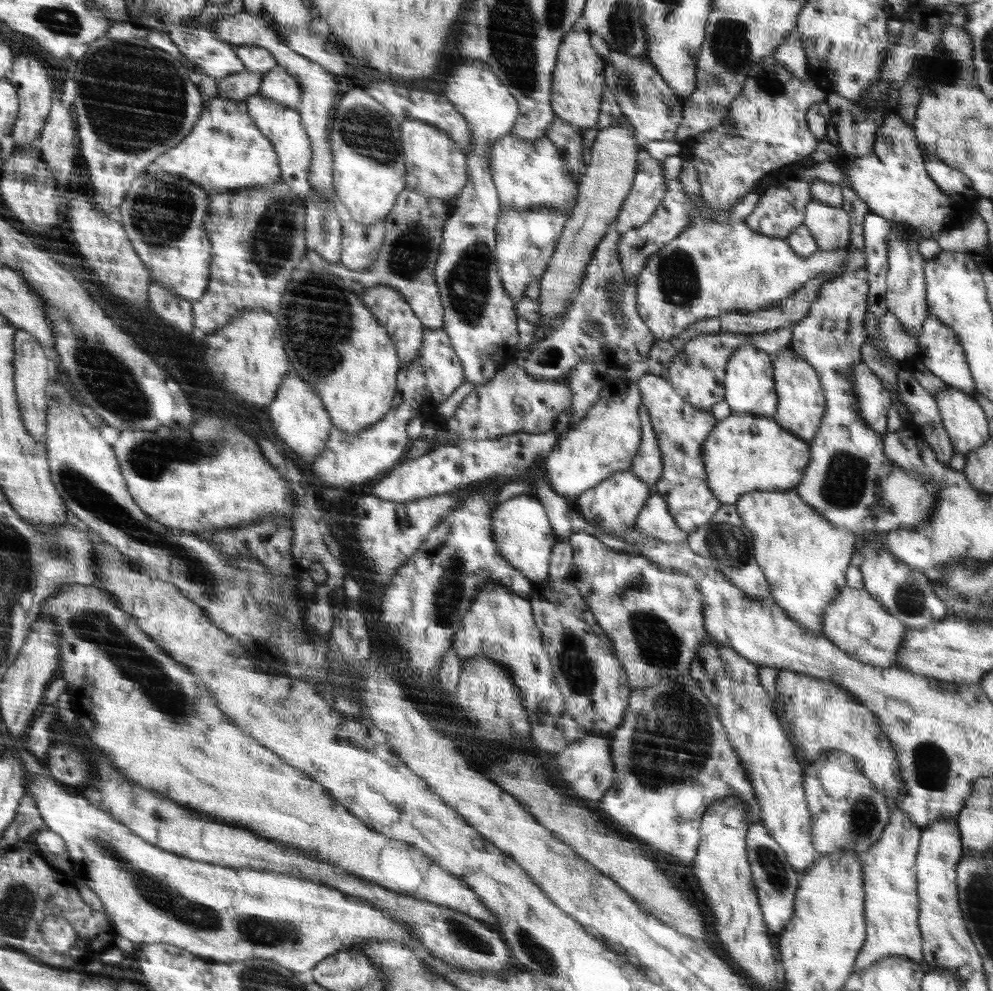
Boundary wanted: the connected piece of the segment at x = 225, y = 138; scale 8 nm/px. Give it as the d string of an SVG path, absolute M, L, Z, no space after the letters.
M244 101L214 102L205 105L200 122L192 134L156 162L155 169L184 175L215 197L240 191L250 185L270 185L281 176L282 166L272 142L255 125Z

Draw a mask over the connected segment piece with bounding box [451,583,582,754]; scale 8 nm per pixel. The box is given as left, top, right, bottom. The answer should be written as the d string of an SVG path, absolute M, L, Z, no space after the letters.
M500 583L482 586L476 590L476 597L472 599L471 608L468 608L461 627L452 638L451 647L456 649L462 664L476 655L488 655L510 669L527 708L528 718L531 718L531 724L536 724L536 732L531 734L532 742L538 750L556 754L582 736L578 736L575 718L567 712L566 700L559 690L550 655L543 645L542 632L535 625L533 606L531 598L524 599Z

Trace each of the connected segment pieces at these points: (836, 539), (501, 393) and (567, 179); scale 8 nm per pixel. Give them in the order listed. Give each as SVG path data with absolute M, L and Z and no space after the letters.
M796 490L744 493L735 505L742 523L752 535L755 560L771 585L771 597L806 629L823 634L824 609L832 605L836 595L847 586L846 571L852 565L858 535L846 527L830 523L824 514L805 503Z
M519 358L507 363L494 374L492 380L476 387L449 420L444 421L447 436L455 441L477 439L496 441L502 436L513 433L540 434L552 431L555 419L564 410L571 408L574 400L571 387L565 380L535 380L525 371Z
M510 132L490 147L491 174L499 193L500 212L524 210L530 207L572 209L578 197L578 182L568 174L560 148L548 138L524 141Z

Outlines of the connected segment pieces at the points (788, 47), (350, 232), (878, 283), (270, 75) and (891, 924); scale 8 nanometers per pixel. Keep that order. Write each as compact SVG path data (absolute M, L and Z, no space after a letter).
M796 29L792 31L796 31L796 34L792 34L792 38L784 42L784 46L779 46L780 50L775 50L776 61L784 65L795 78L809 81L809 68L812 63L808 60L807 53L802 47L801 34Z
M351 221L344 229L341 242L341 262L352 271L372 267L386 236L384 222L365 226Z
M870 212L863 223L864 254L867 256L868 310L880 318L888 312L886 306L886 275L888 264L888 231L891 222Z
M277 64L274 69L265 74L258 93L295 109L303 100L303 90L300 88L297 78L293 78L284 67Z
M894 805L891 824L883 830L876 844L859 856L864 866L865 920L868 928L866 928L864 947L859 950L859 958L855 967L857 974L876 965L886 957L903 956L914 962L922 962L923 938L922 932L918 930L918 896L916 896L918 868L914 868L916 852L919 852L918 842L922 840L922 829L912 821L912 818L908 817L906 811Z

